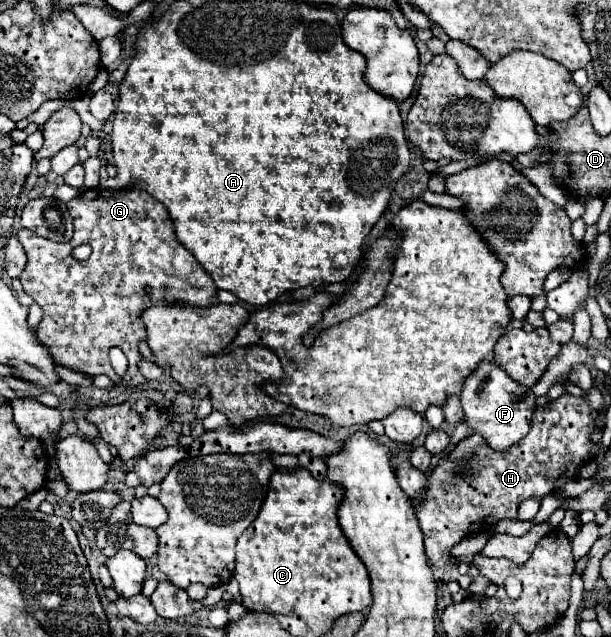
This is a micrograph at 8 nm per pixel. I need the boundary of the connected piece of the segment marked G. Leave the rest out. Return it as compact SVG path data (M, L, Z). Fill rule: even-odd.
M91 188L83 192L81 196L67 202L67 208L73 216L75 232L69 242L51 242L47 238L37 236L31 230L17 230L17 238L25 248L27 254L27 266L21 272L19 280L23 284L23 290L41 306L43 320L37 328L37 338L51 350L51 356L55 362L69 366L71 370L95 376L95 374L107 374L113 384L127 384L127 386L139 386L145 382L145 378L139 374L137 362L139 362L139 348L137 344L145 340L145 326L139 320L139 312L151 306L157 300L177 300L187 302L191 306L211 306L217 304L217 286L209 278L209 274L203 270L203 266L197 262L197 258L177 240L173 222L169 218L167 208L149 196L141 188L123 188L123 190L107 190L107 188ZM89 244L93 248L93 254L79 262L71 256L71 250L75 246ZM117 346L125 352L129 358L129 368L125 376L117 376L109 362L109 348Z

